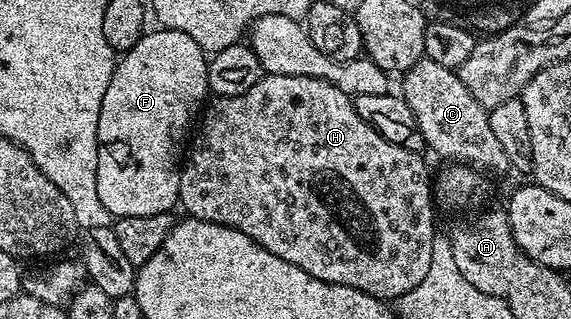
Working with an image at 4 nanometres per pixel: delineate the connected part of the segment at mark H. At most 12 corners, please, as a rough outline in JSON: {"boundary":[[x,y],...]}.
{"boundary":[[265,74],[214,97],[191,218],[327,284],[431,268],[431,174],[353,98]]}

